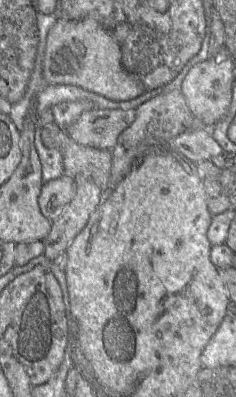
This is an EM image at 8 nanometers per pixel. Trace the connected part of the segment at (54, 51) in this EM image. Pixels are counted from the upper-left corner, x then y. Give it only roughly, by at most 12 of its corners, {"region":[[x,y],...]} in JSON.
{"region":[[57,19],[42,61],[51,85],[114,101],[146,90],[121,62],[127,23]]}

